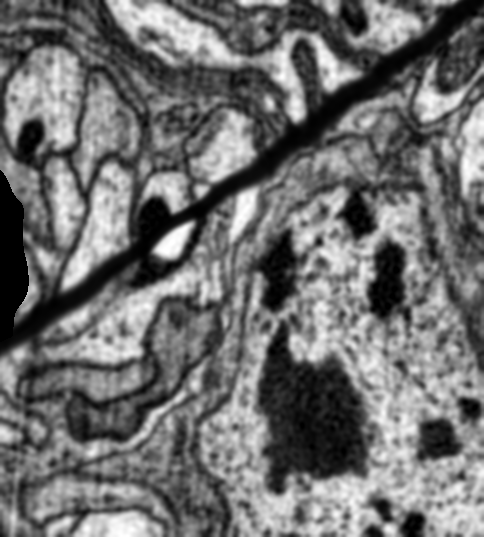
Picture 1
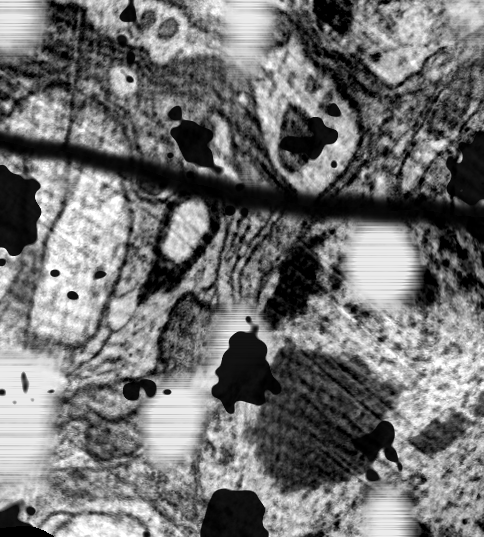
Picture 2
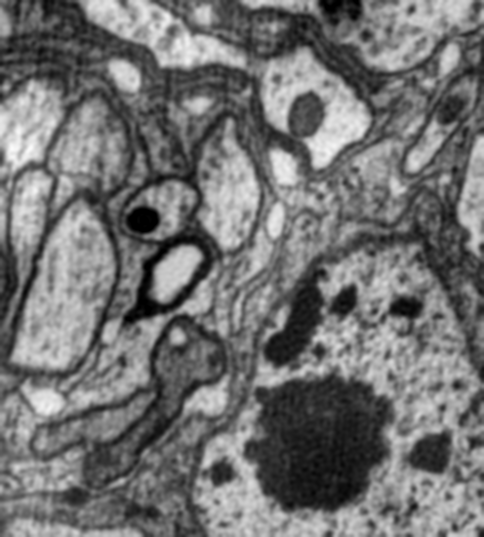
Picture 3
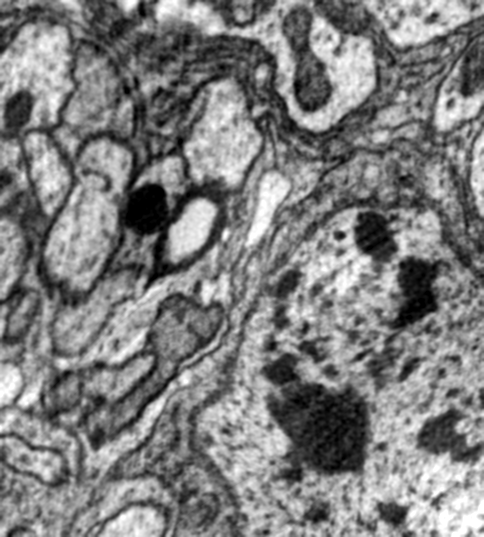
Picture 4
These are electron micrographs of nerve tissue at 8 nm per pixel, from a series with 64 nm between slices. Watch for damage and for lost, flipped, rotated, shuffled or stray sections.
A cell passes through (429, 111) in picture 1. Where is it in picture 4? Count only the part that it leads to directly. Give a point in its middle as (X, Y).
(462, 95)

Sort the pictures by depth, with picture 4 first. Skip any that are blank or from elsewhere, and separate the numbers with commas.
4, 1, 2, 3

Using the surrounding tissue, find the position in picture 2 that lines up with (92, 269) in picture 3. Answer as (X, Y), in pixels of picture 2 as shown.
(103, 247)

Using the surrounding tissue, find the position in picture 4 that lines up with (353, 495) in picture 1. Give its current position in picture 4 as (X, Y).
(356, 496)

